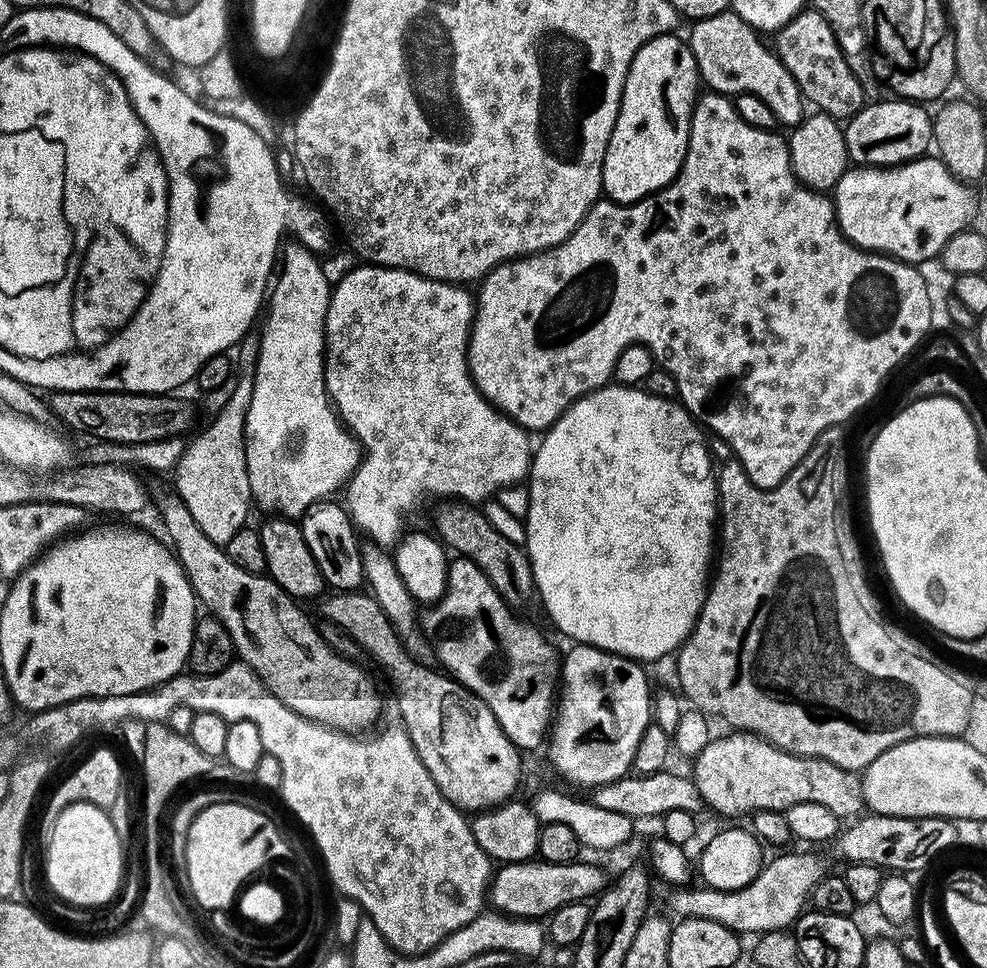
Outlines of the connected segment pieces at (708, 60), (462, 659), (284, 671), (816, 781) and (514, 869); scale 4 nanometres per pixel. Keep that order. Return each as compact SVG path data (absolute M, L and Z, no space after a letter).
M731 10L707 16L705 20L695 21L691 26L690 47L700 71L700 79L705 85L708 84L711 91L721 94L758 94L762 102L774 110L777 121L783 127L785 124L788 130L804 121L806 101L800 93L798 82L794 82L790 70L782 66L775 51L760 41L762 36L757 29Z
M456 558L449 563L448 588L444 591L444 599L439 601L439 608L444 625L440 628L440 637L434 640L434 652L444 659L443 667L447 675L463 688L470 689L478 698L482 698L486 706L490 706L506 738L510 738L517 750L536 748L540 743L541 747L545 743L546 733L554 716L554 693L562 672L562 664L558 656L556 660L555 650L540 637L538 629L523 624L516 617L519 615L509 608L490 582L490 578L486 578L484 571L473 560Z
M176 494L164 496L160 500L160 516L164 519L164 532L167 543L174 549L174 555L184 567L184 574L196 591L196 599L204 604L209 613L226 626L232 639L235 655L243 663L249 664L257 676L271 692L290 710L298 715L313 720L316 724L325 724L327 728L335 728L337 732L360 734L371 729L380 716L380 692L370 677L364 676L359 663L339 656L337 652L320 637L320 629L299 608L295 599L287 596L272 581L271 576L259 576L253 572L242 570L228 557L221 545L214 544L204 536L202 530L194 522L192 514Z
M732 730L729 736L717 735L691 761L690 779L701 792L705 805L709 809L717 808L724 816L751 817L754 812L787 812L790 806L798 806L798 802L818 802L818 806L826 806L830 814L841 818L856 818L864 807L864 785L855 771L836 766L821 756L799 756L787 748L776 748L762 736L743 730Z
M539 858L524 860L521 864L500 864L490 880L490 904L495 911L521 918L548 918L568 904L591 901L600 896L606 888L605 869L599 864L584 864L575 859L570 864L555 864Z

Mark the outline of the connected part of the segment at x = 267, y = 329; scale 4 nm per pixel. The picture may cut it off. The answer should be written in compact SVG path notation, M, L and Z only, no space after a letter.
M292 243L296 244L283 245L282 263L275 277L274 287L266 300L254 394L245 414L244 430L251 499L256 499L264 508L273 508L276 511L273 513L284 518L299 518L315 500L331 497L336 494L332 492L338 491L339 488L341 491L362 459L362 449L356 437L351 434L345 435L344 448L339 448L340 435L346 432L346 428L343 423L337 422L338 413L324 386L324 319L328 313L330 285L322 272L317 253L313 252L307 243Z

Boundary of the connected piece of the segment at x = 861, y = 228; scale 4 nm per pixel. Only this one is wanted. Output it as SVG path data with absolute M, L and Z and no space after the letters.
M925 154L908 164L897 164L895 168L852 166L842 174L834 189L836 223L844 238L857 248L863 248L865 252L887 254L917 266L924 260L939 257L949 238L969 227L968 190L969 185L956 179L943 161L932 154Z

